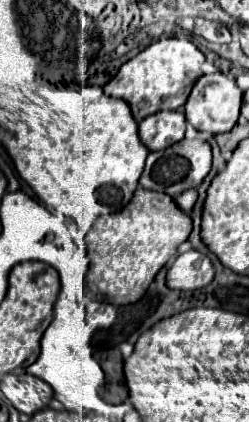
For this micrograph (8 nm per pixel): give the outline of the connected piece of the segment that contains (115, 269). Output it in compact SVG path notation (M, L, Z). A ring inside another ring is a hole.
M138 187L134 191L134 197L130 199L130 203L124 209L120 209L118 213L100 217L92 225L92 229L88 233L88 259L90 259L88 279L98 287L98 295L110 299L114 305L136 303L144 297L144 293L146 293L148 285L154 281L156 273L174 259L178 245L188 239L190 231L192 231L192 219L178 209L178 205L172 201L172 197L166 197L166 193Z

